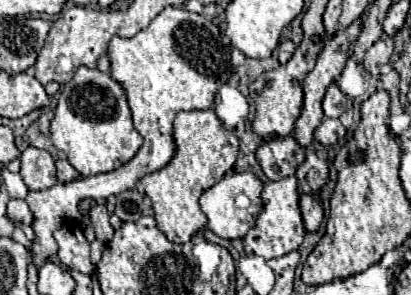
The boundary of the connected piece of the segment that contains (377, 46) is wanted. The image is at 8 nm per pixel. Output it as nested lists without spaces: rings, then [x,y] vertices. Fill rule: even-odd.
[[[382,35],[380,41],[376,41],[364,55],[364,67],[370,75],[378,75],[380,73],[380,67],[386,65],[390,61],[390,55],[392,55],[392,47],[394,47],[394,41],[390,35]]]

